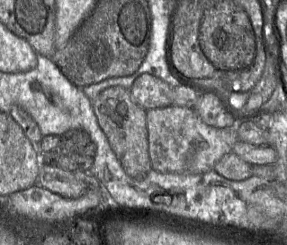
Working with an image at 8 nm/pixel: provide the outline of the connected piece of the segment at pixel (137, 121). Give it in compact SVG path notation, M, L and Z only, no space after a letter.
M121 86L104 89L92 100L92 108L126 174L135 180L143 180L152 169L148 153L146 110L134 102L128 89Z

